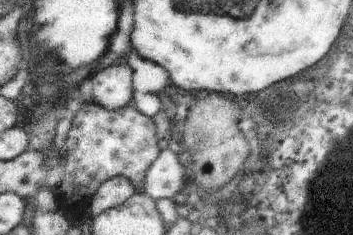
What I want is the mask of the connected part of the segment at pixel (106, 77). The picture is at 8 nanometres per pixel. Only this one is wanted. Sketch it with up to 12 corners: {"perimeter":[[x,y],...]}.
{"perimeter":[[109,66],[91,76],[94,102],[131,104],[133,69]]}

